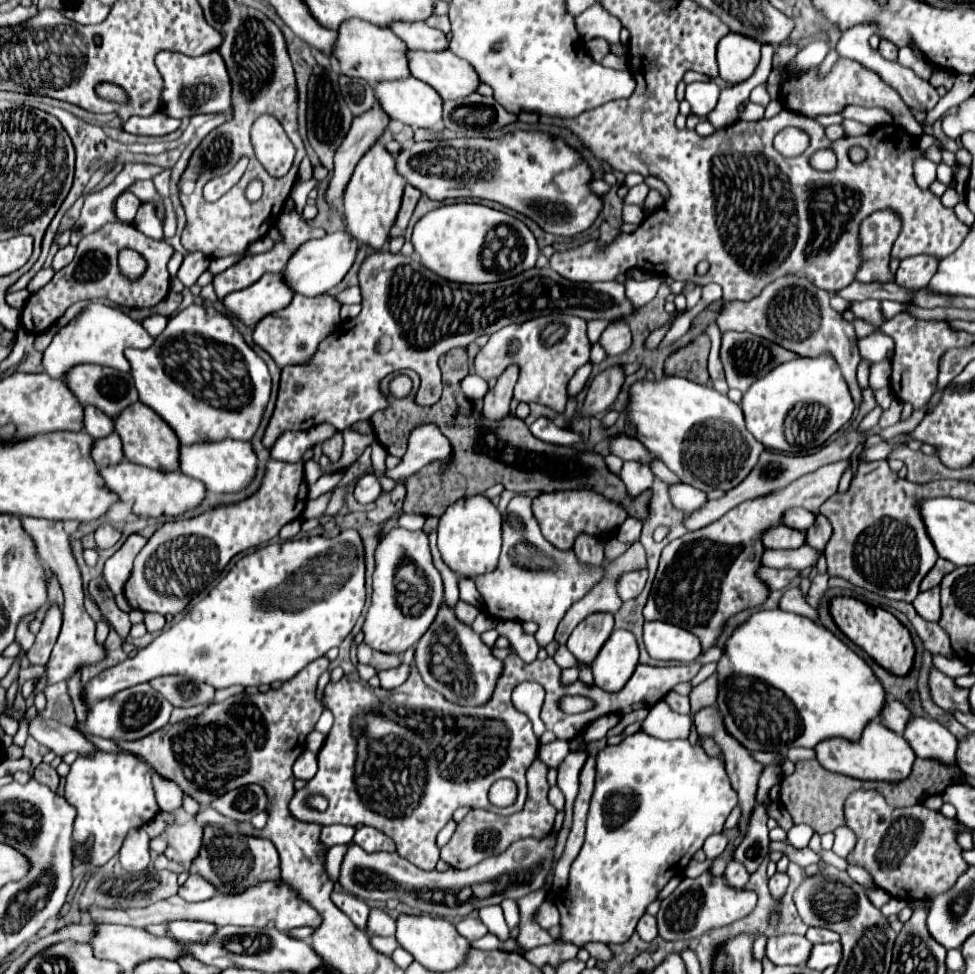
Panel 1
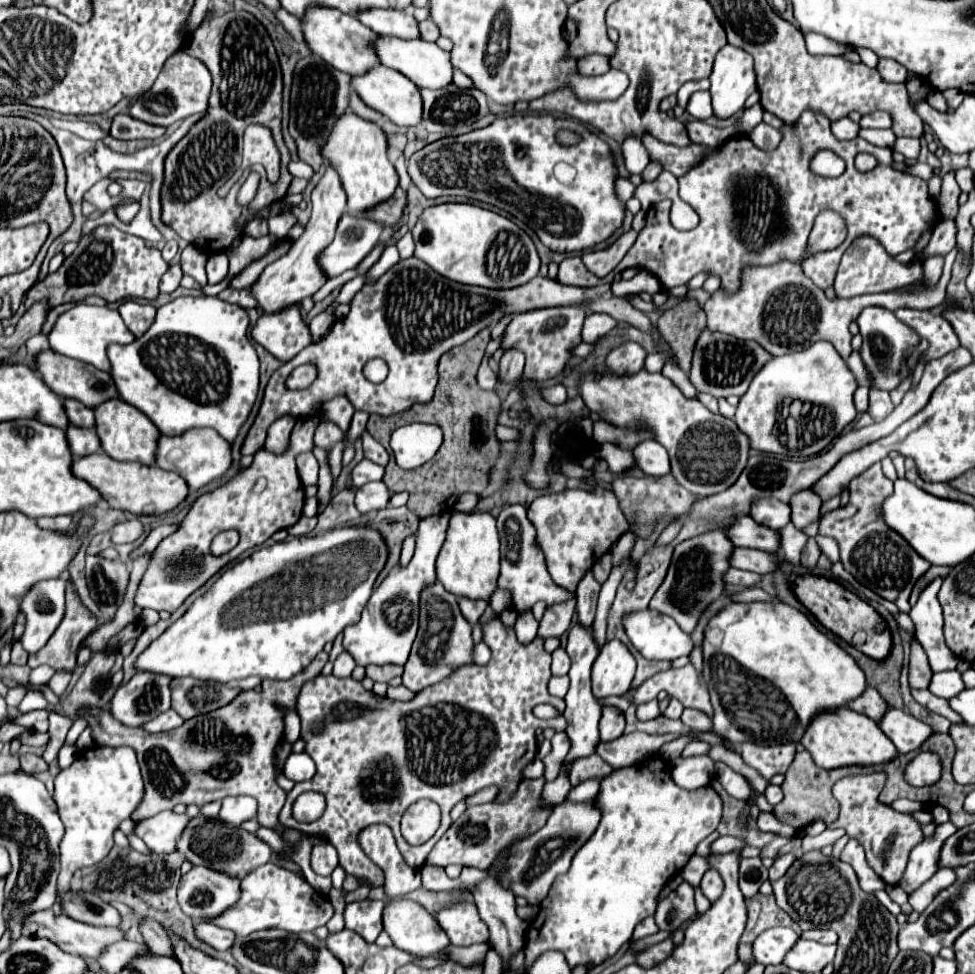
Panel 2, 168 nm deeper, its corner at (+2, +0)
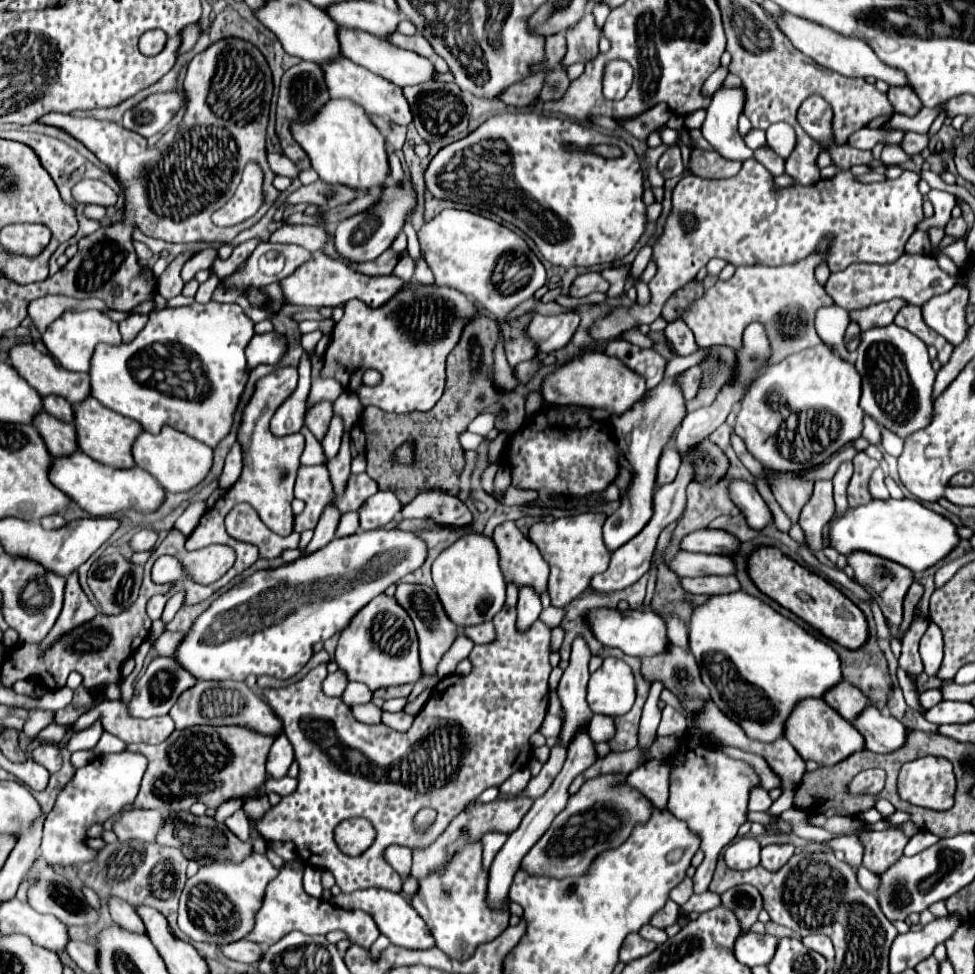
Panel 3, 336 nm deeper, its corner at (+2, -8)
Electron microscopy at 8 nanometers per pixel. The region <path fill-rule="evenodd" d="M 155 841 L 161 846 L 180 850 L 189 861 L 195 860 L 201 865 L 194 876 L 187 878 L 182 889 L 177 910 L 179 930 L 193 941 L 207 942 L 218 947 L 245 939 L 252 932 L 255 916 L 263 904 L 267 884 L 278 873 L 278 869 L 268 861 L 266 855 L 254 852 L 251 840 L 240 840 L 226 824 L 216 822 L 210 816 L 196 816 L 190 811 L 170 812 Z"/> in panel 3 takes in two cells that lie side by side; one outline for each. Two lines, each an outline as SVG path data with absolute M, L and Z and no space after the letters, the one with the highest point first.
M173 811L168 814L166 821L155 841L161 846L168 846L180 850L188 860L195 860L205 866L215 860L227 859L241 862L253 851L251 840L242 841L235 836L222 822L216 822L210 816L196 816L190 811Z
M252 851L241 862L221 859L212 861L187 878L179 898L177 925L183 934L197 942L218 947L246 938L252 932L255 916L264 900L267 884L278 869L264 854Z

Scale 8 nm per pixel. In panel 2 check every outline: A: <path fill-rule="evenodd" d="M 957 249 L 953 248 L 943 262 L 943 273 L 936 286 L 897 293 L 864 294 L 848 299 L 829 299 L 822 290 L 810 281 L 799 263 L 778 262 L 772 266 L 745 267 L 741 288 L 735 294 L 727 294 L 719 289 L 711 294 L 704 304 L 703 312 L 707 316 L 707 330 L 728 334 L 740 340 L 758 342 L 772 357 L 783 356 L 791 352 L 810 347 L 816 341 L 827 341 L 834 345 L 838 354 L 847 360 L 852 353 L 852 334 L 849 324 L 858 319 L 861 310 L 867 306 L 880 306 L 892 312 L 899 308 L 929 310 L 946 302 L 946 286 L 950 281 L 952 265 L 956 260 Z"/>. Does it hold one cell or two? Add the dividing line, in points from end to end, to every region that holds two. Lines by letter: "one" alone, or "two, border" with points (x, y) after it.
A: one

